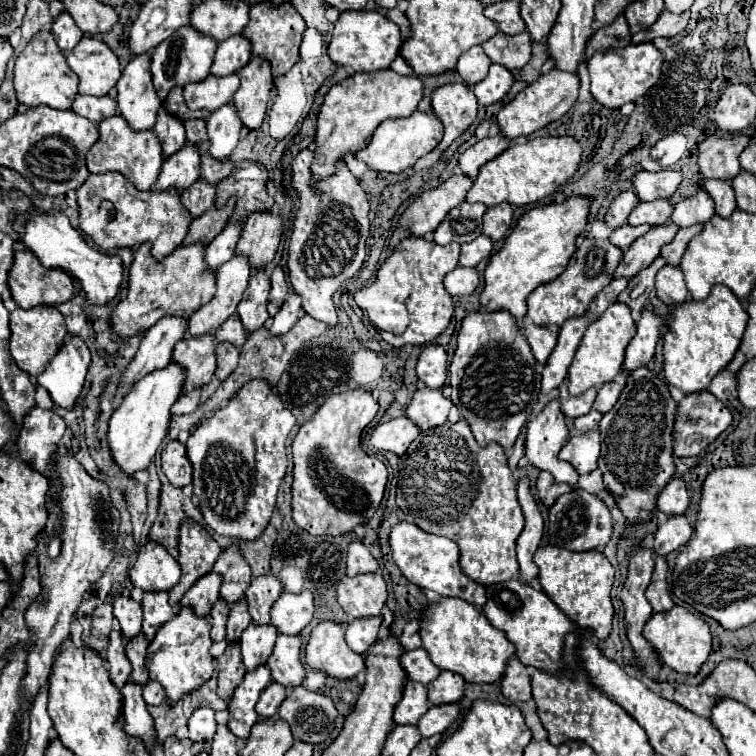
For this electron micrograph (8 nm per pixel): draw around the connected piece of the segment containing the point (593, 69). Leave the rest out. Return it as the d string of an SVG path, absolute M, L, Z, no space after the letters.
M652 42L630 44L630 46L618 48L618 50L596 52L588 62L590 82L592 82L590 92L592 92L594 100L600 102L602 106L620 108L622 104L634 102L636 98L646 94L658 82L660 72L662 72L662 62L664 62L664 56Z

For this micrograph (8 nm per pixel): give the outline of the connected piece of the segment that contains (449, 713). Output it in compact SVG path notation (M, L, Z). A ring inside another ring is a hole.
M458 704L448 706L432 706L416 724L422 738L430 738L434 734L442 734L458 716Z

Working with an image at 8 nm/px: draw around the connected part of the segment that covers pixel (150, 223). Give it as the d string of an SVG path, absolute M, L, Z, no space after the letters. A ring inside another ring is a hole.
M90 174L76 192L80 228L102 250L136 250L142 244L150 244L150 254L156 260L162 260L182 244L192 222L176 190L168 190L166 194L158 194L156 190L138 192L130 182L126 182L126 178L122 178L122 174Z

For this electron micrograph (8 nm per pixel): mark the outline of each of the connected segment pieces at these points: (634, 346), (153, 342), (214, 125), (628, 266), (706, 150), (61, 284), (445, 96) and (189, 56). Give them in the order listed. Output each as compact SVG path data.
M642 312L642 318L636 328L636 336L630 340L626 348L626 358L622 364L622 374L628 376L632 370L640 366L648 366L656 352L656 342L660 338L662 318L654 312Z
M162 318L150 330L146 330L136 356L120 376L118 392L122 392L122 388L134 386L134 382L146 374L168 366L172 348L186 334L186 326L188 322L184 318Z
M226 104L222 106L222 110L210 114L210 118L206 120L206 130L210 138L208 154L218 160L228 160L238 144L238 136L242 130L234 104Z
M672 222L672 224L662 224L662 226L652 226L642 238L638 238L638 242L634 242L634 246L630 246L624 252L622 262L616 268L614 276L636 276L642 268L648 268L654 258L660 256L660 248L664 244L668 244L676 232L680 228Z
M734 134L736 138L716 138L708 136L698 144L698 166L704 178L732 180L740 172L738 156L748 146L750 138L746 134Z
M20 250L20 252L14 254L14 264L8 272L8 288L10 288L10 294L12 294L14 302L24 310L40 306L40 304L48 304L48 306L62 304L62 302L74 298L80 290L78 282L74 282L66 272L46 270L38 262L38 258L34 258L34 254L30 254L30 250Z
M444 84L432 92L432 110L444 124L444 138L438 150L446 150L476 118L478 102L466 84Z
M182 26L170 38L166 38L166 42L162 42L162 46L158 46L152 52L152 64L150 64L152 82L160 100L166 100L168 92L174 86L186 86L190 82L206 80L210 76L210 66L212 66L216 46L218 44L210 42L210 38L202 38L192 26Z

